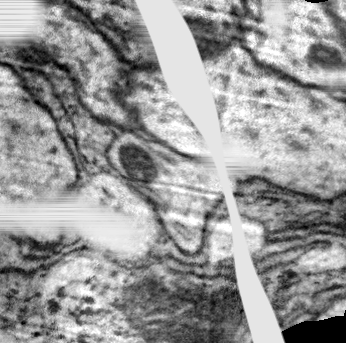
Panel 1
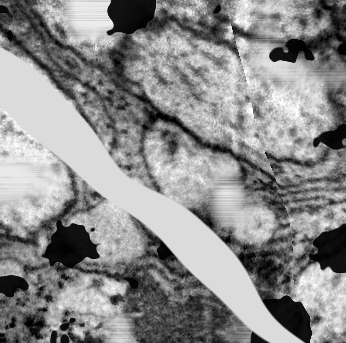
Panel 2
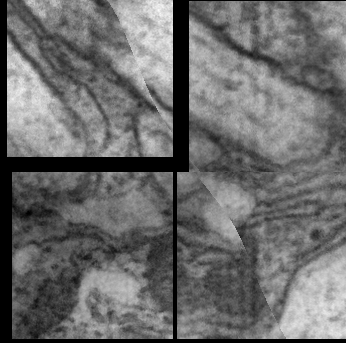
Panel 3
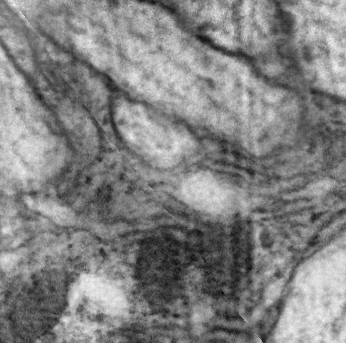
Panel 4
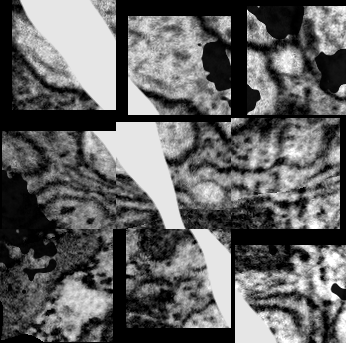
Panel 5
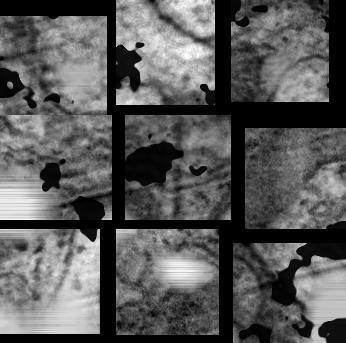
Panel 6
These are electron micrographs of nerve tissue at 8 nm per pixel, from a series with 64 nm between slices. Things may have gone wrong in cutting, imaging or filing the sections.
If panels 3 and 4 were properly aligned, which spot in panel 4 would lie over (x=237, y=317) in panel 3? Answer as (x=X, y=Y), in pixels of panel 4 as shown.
(x=234, y=320)

